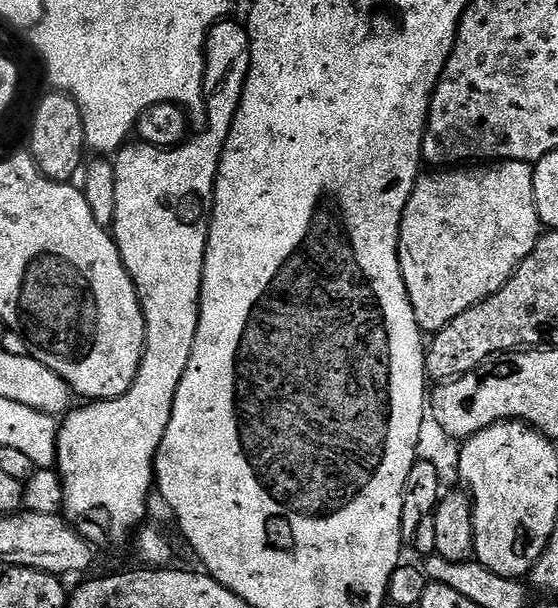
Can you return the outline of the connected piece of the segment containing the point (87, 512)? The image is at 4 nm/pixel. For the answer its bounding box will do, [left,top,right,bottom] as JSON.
[57,19,251,545]

